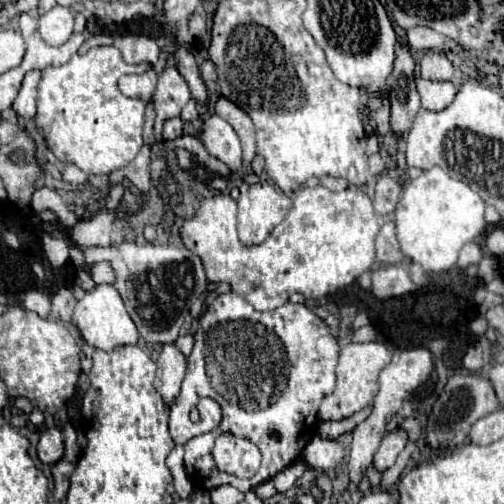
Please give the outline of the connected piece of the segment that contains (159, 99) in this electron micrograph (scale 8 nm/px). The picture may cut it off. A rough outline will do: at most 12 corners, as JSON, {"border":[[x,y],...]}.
{"border":[[174,66],[158,78],[156,124],[190,100],[190,88]]}

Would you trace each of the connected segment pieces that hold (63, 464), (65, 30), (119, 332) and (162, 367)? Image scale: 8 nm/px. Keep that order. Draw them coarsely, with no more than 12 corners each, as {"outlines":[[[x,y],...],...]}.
{"outlines":[[[58,460],[52,468],[54,498],[64,500],[74,466]],[[54,6],[40,18],[40,34],[52,46],[72,36],[70,8]],[[114,284],[78,300],[72,322],[88,346],[136,344]],[[164,344],[154,386],[166,404],[178,396],[184,354]]]}

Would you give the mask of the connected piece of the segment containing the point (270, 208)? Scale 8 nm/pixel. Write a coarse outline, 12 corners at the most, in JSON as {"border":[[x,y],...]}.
{"border":[[260,180],[238,198],[238,236],[262,244],[292,200]]}

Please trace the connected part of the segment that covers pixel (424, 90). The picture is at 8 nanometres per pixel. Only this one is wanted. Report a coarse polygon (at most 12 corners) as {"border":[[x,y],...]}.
{"border":[[416,80],[422,108],[438,112],[452,104],[452,82]]}

